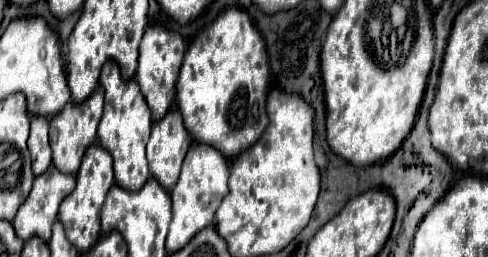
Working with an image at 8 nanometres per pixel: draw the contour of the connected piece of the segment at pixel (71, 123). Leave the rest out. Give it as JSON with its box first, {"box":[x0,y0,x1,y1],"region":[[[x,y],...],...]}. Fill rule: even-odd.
{"box":[50,86,104,176],"region":[[[98,86],[96,92],[94,92],[84,104],[72,104],[72,102],[68,102],[68,104],[64,106],[64,110],[50,120],[52,164],[54,164],[60,172],[76,176],[86,148],[98,142],[96,130],[98,130],[98,122],[100,122],[100,118],[102,118],[102,106],[104,106],[104,90]]]}

